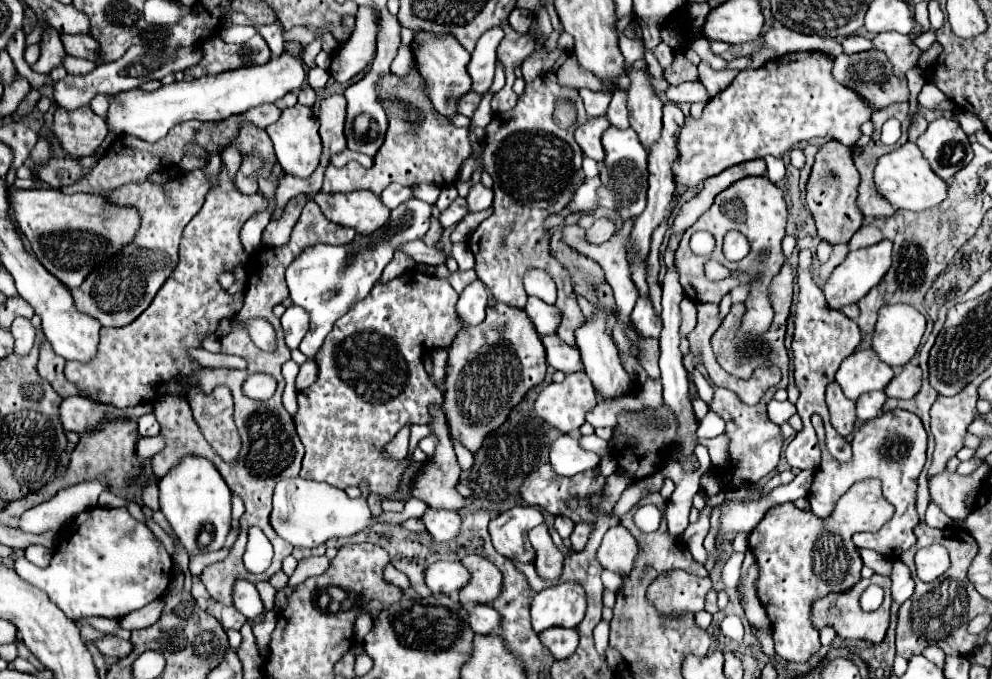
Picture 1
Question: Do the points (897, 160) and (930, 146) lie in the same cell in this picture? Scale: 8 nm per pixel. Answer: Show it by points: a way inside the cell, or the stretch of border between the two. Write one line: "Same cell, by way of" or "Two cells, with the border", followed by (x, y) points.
Two cells, with the border (916, 143), (919, 150), (923, 153), (925, 160), (929, 161), (931, 170), (941, 180), (947, 182)

